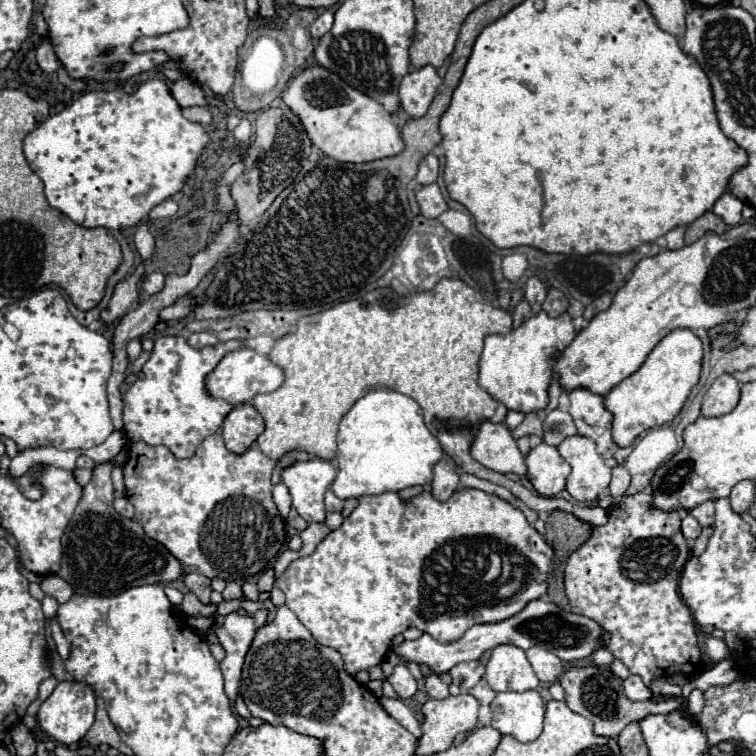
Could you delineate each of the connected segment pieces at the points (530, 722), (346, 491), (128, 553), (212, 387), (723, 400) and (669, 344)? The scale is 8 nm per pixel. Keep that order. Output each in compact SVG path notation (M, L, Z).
M537 690L501 692L491 702L491 712L491 726L523 744L537 740L543 730L545 702Z
M371 390L343 416L337 434L339 474L331 486L337 498L399 492L433 480L433 466L445 456L439 440L427 430L421 406L395 390Z
M111 462L95 466L93 478L85 486L83 498L65 528L61 538L63 558L57 572L63 580L59 580L59 576L47 576L41 582L41 590L59 604L67 602L73 592L81 596L115 596L141 584L167 584L183 574L181 562L169 554L165 546L149 538L141 524L135 520L119 520L121 516L113 508L111 468Z
M239 348L235 352L229 352L217 366L213 372L209 372L209 376L205 378L205 388L209 392L209 396L213 398L221 398L225 402L229 402L231 406L237 404L247 404L252 402L257 394L265 394L265 392L273 392L283 384L283 370L279 366L275 366L267 356L259 356L255 350L251 348Z
M721 374L703 396L701 416L723 416L739 402L739 382L731 374Z
M689 328L669 332L647 356L637 372L619 382L607 396L605 408L613 414L613 440L617 446L629 446L641 432L671 422L683 408L687 396L701 376L703 342Z

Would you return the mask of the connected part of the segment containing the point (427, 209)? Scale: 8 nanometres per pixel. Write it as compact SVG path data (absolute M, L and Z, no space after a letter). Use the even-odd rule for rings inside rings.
M429 184L429 186L423 186L419 192L417 192L417 204L421 208L421 214L425 218L437 218L439 214L443 214L447 210L447 202L439 190L437 184Z

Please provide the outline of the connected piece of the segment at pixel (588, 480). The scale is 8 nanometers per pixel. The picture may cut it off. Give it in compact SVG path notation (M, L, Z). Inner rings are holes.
M571 436L571 438L563 440L557 446L557 450L571 466L571 474L567 478L567 492L575 500L579 500L579 502L593 502L593 500L597 500L599 494L609 486L609 468L605 466L603 458L597 454L593 440L589 440L585 436Z

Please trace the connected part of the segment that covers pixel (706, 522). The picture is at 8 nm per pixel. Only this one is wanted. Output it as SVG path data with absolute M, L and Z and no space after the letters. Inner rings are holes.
M707 500L703 504L699 504L697 508L693 508L689 512L691 516L695 516L699 520L701 526L711 526L713 524L713 514L715 514L715 506L713 506L713 500Z

